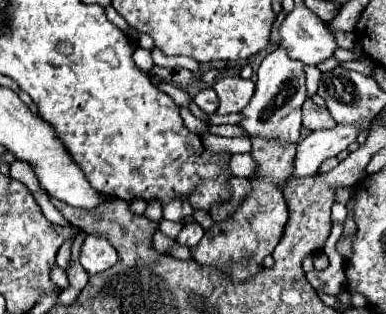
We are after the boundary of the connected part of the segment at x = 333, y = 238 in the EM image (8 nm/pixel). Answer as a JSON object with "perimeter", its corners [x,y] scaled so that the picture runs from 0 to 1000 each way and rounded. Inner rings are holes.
{"perimeter":[[[863,717],[858,748],[847,755],[847,818],[858,844],[837,863],[801,863],[795,895],[811,908],[811,920],[837,927],[847,939],[873,939],[878,927],[894,920],[894,831],[873,799],[873,768],[889,742],[889,717]]]}

